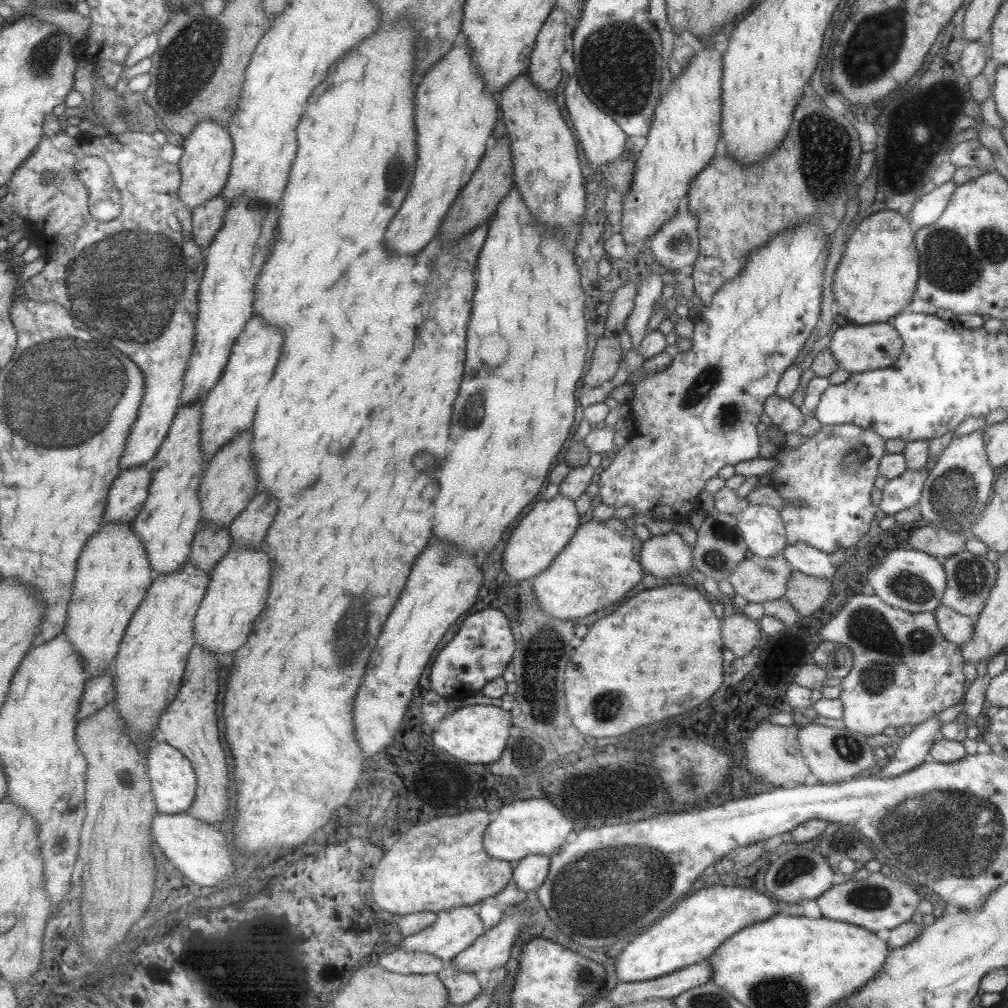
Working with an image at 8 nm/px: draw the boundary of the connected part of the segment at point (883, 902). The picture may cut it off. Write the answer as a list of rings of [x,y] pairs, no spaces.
[[[877,871],[860,881],[853,878],[831,885],[815,899],[815,903],[822,918],[845,922],[876,933],[879,930],[892,930],[895,926],[908,922],[921,901],[921,898],[917,898],[917,892],[921,890],[907,886],[907,882],[895,880],[895,876],[883,876]]]

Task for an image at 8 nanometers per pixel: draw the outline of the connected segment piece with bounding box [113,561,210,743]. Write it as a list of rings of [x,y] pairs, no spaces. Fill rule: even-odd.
[[[185,565],[177,573],[159,575],[154,577],[154,584],[149,589],[149,594],[142,605],[137,609],[133,620],[128,626],[123,639],[121,650],[114,662],[117,694],[114,701],[120,710],[121,716],[126,720],[130,735],[135,738],[137,732],[153,736],[152,743],[159,740],[160,729],[158,722],[166,708],[175,702],[186,677],[186,668],[190,652],[196,645],[195,621],[203,599],[206,597],[210,585],[210,574],[201,570],[197,565]]]

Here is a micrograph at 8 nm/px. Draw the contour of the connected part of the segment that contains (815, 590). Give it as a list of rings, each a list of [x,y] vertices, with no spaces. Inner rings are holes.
[[[793,571],[786,582],[784,597],[800,614],[802,620],[810,620],[813,612],[819,610],[823,602],[826,603],[829,591],[829,579]]]

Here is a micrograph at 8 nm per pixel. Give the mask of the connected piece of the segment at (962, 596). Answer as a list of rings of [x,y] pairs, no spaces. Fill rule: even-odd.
[[[965,549],[941,560],[941,564],[946,575],[946,589],[941,597],[941,605],[975,620],[986,603],[991,587],[996,582],[995,566],[985,558],[985,555],[971,554]]]

